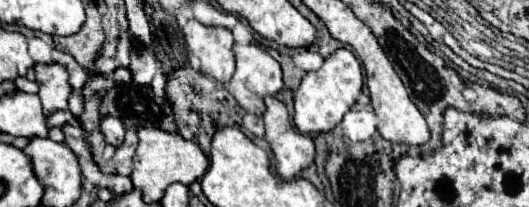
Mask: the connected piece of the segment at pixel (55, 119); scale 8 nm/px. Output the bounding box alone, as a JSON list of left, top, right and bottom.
[46,110,78,128]

